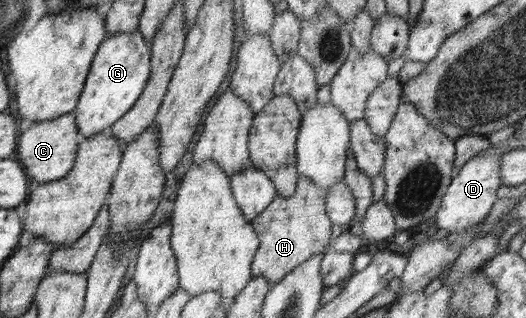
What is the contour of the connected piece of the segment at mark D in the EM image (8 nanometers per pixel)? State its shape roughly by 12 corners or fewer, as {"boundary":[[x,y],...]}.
{"boundary":[[493,145],[461,166],[436,211],[437,228],[468,230],[502,185]]}

